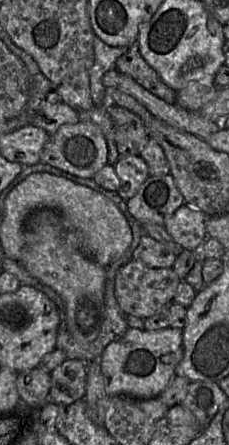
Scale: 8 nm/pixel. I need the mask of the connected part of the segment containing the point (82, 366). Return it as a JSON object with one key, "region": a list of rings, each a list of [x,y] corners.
{"region":[[[67,359],[51,373],[49,401],[70,405],[84,399],[86,392],[86,364],[79,359]]]}

